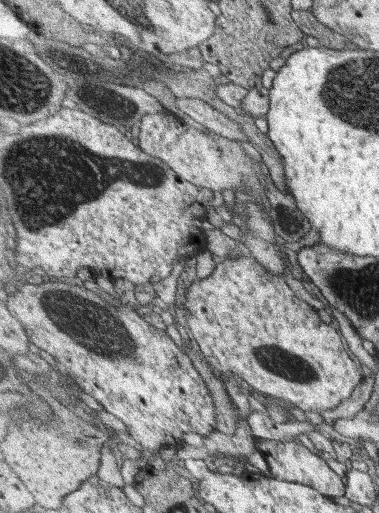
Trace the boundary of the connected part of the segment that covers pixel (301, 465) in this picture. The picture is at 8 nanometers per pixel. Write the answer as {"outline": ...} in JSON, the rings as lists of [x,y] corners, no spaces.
{"outline":[[[296,439],[278,441],[277,446],[280,449],[274,454],[269,447],[263,452],[273,478],[312,486],[331,497],[346,496],[343,478],[331,470],[320,454],[308,450]]]}

